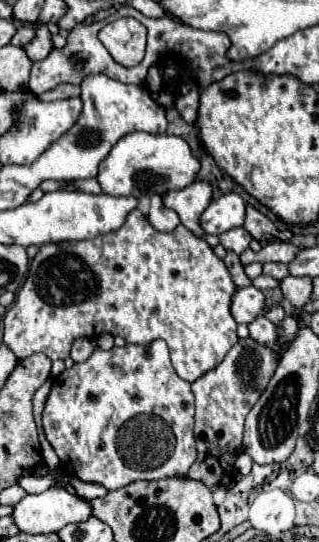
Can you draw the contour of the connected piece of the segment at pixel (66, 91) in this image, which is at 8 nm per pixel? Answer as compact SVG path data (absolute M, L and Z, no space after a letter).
M62 83L56 89L38 95L38 99L42 99L42 101L56 101L56 99L70 99L70 97L80 97L80 85Z

